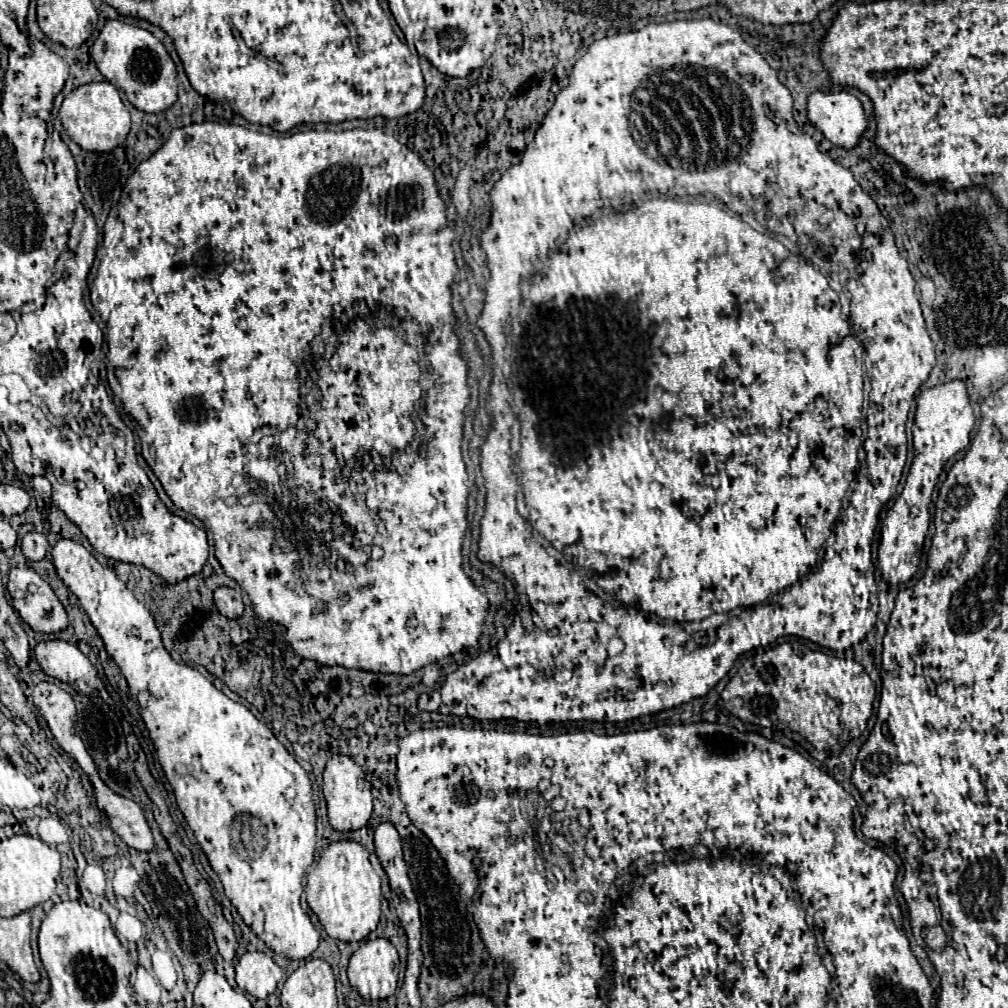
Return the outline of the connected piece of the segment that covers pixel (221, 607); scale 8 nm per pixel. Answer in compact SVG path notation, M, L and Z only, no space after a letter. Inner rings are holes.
M218 587L214 591L214 603L218 611L228 619L238 619L244 613L244 603L240 593L236 593L230 587Z

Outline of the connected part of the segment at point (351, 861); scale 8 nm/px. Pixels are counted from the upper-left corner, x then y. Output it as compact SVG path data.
M342 839L330 843L316 867L308 873L308 883L304 887L310 909L318 915L318 921L326 933L340 941L362 941L376 931L380 921L380 877L372 869L368 851L362 843L354 839Z

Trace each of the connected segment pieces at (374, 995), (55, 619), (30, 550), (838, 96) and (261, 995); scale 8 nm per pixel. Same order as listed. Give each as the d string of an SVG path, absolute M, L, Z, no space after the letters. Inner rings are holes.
M388 939L362 941L350 957L348 979L366 1001L380 1001L396 991L398 951Z
M12 567L10 579L8 579L8 593L12 595L12 605L22 617L24 623L28 623L36 633L58 633L68 627L68 615L52 591L52 587L30 567Z
M30 531L22 537L22 553L30 561L42 561L44 555L48 553L48 539L44 533Z
M850 91L812 93L808 97L808 119L826 139L844 149L854 147L866 129L862 103Z
M244 953L236 965L236 983L258 999L266 999L276 991L282 969L266 953Z

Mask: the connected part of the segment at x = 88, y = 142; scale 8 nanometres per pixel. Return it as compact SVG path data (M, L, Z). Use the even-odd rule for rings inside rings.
M110 81L86 83L74 89L64 97L64 103L58 115L70 139L86 151L98 151L98 153L112 151L118 145L122 145L126 141L126 135L130 133L130 113L122 103L118 89Z

